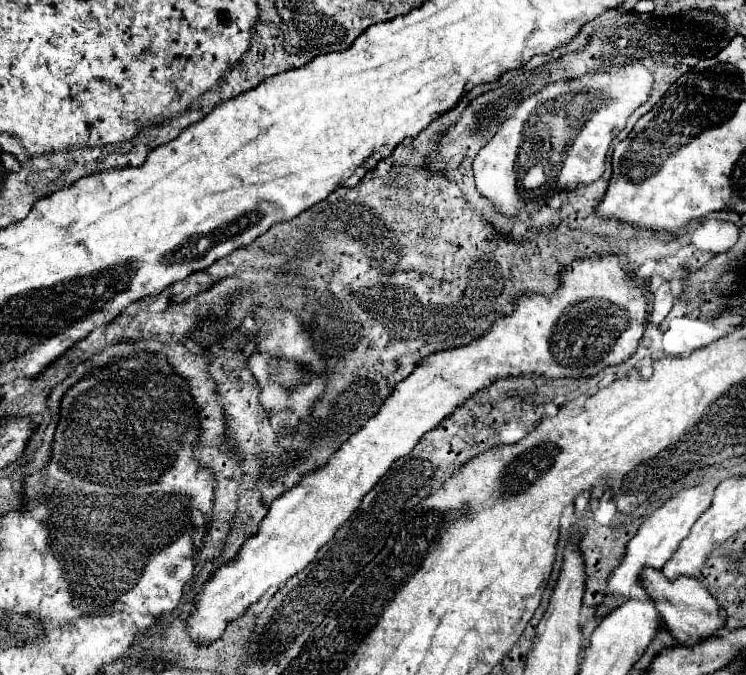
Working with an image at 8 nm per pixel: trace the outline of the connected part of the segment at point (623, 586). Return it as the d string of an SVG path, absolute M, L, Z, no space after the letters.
M711 479L711 481L699 483L691 489L683 489L677 495L673 495L663 507L659 507L651 517L647 517L643 521L637 535L627 543L627 551L625 551L625 557L621 559L619 567L607 579L605 599L611 599L611 601L631 599L643 587L643 579L641 579L643 571L645 569L661 569L673 557L679 543L689 535L697 517L711 505L715 487L717 487L717 481Z

